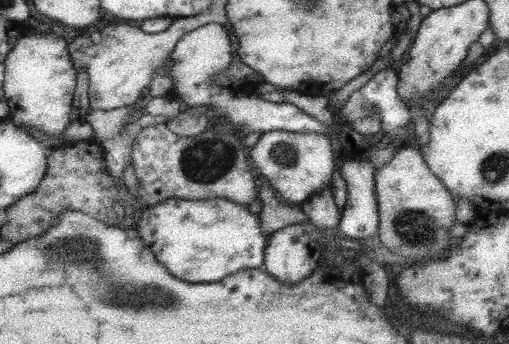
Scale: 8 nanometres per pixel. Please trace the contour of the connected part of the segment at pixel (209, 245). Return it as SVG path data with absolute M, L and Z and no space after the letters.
M225 198L197 201L166 199L157 205L143 207L136 229L142 242L152 252L155 251L155 259L159 257L159 261L167 267L167 271L171 271L171 275L175 275L175 279L183 279L189 283L213 283L225 275L235 273L237 269L259 269L269 241L269 235L259 229L256 215L249 215L242 204Z

